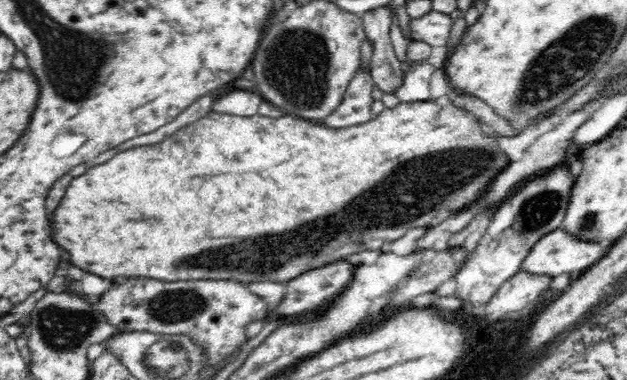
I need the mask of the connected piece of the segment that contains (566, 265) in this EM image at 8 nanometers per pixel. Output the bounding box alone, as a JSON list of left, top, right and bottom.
[519,228,609,278]

